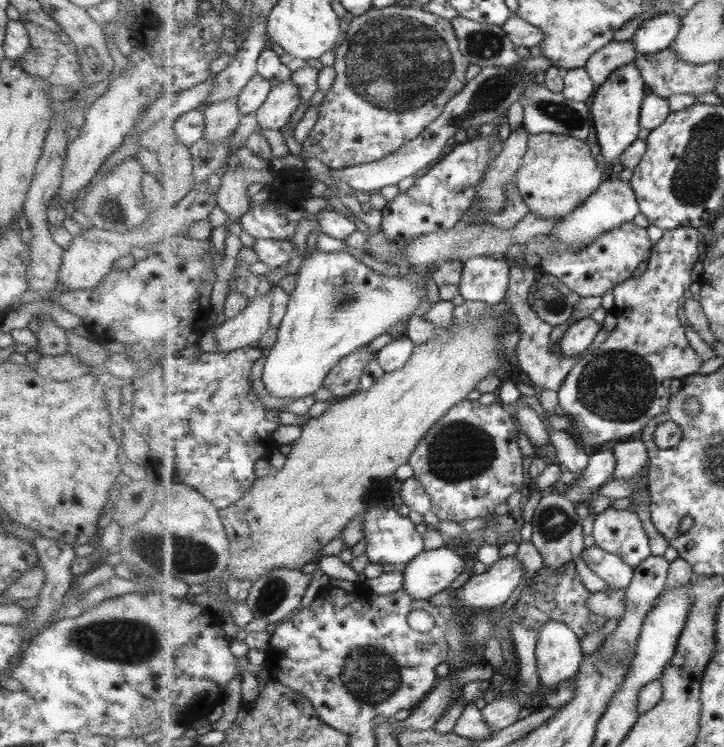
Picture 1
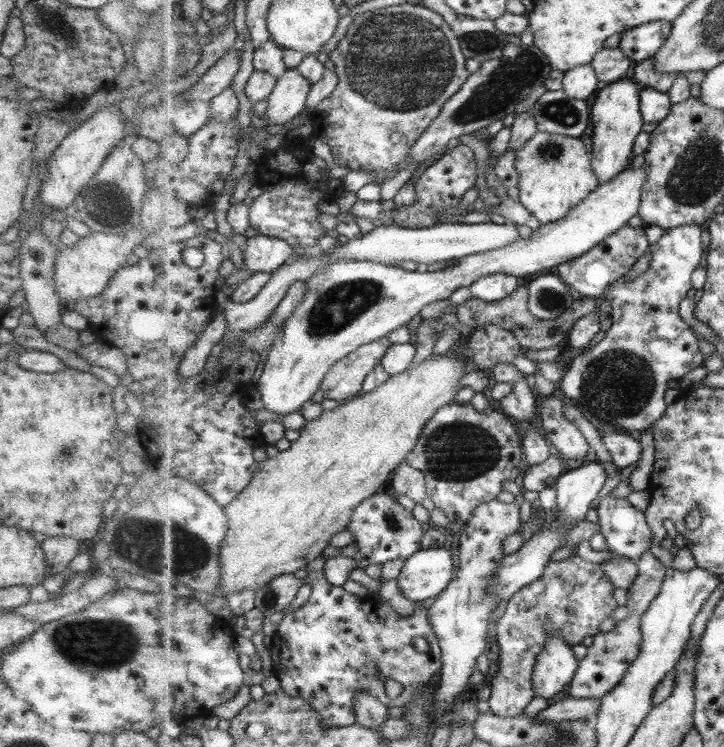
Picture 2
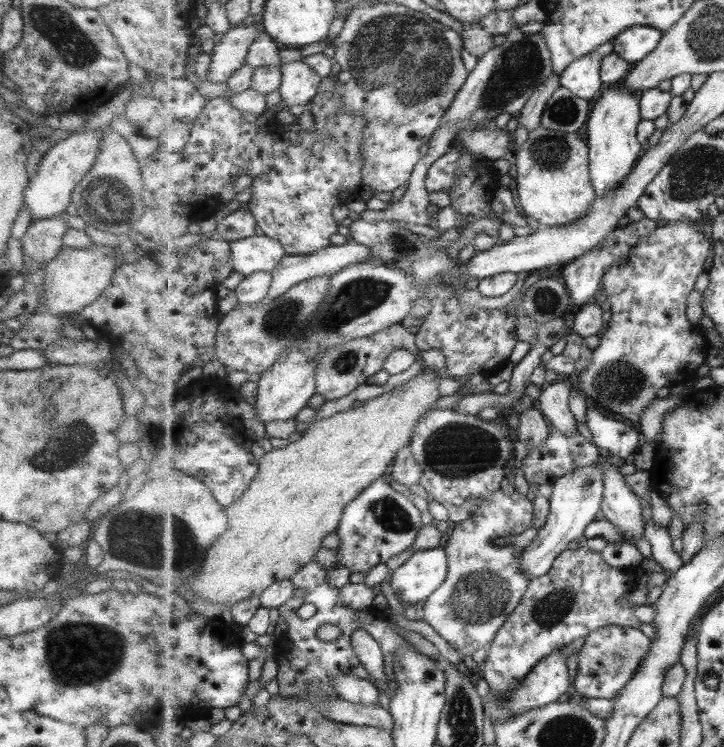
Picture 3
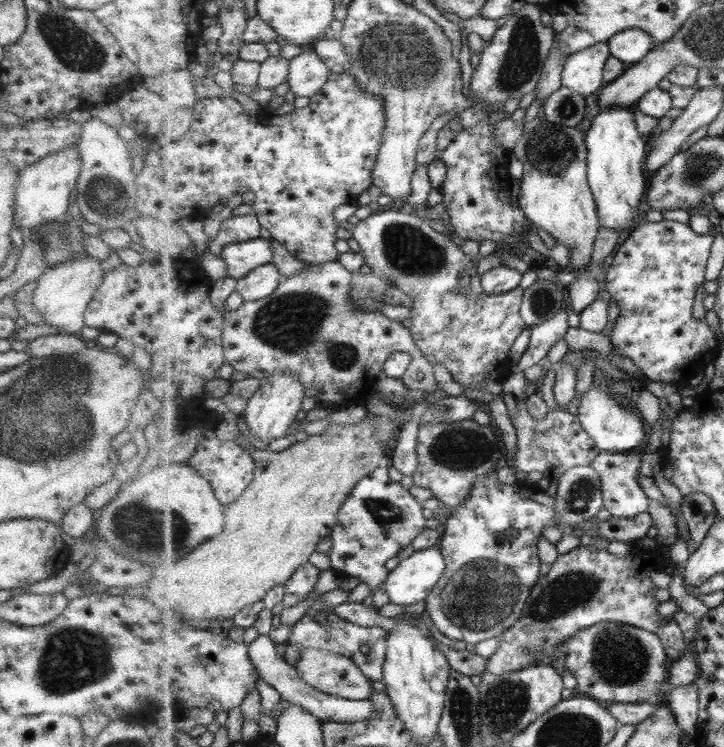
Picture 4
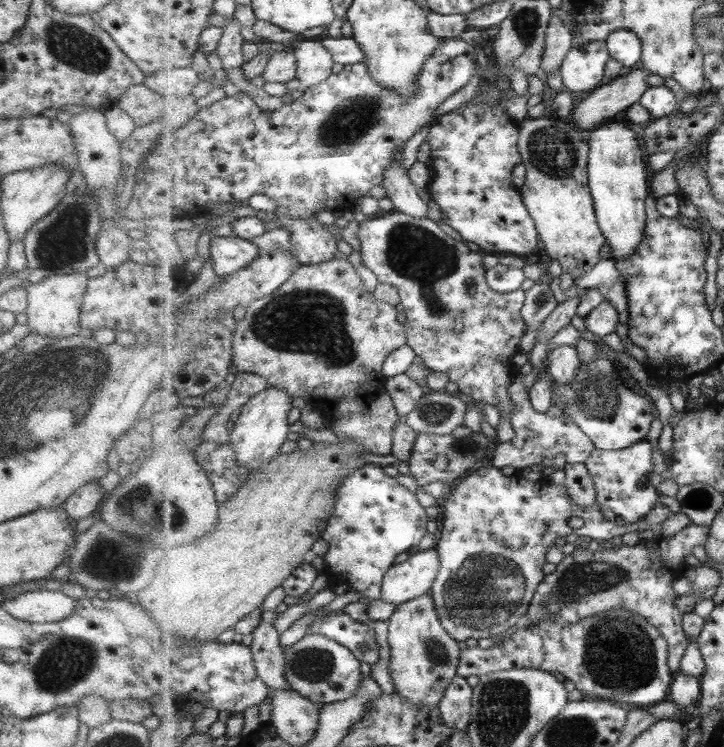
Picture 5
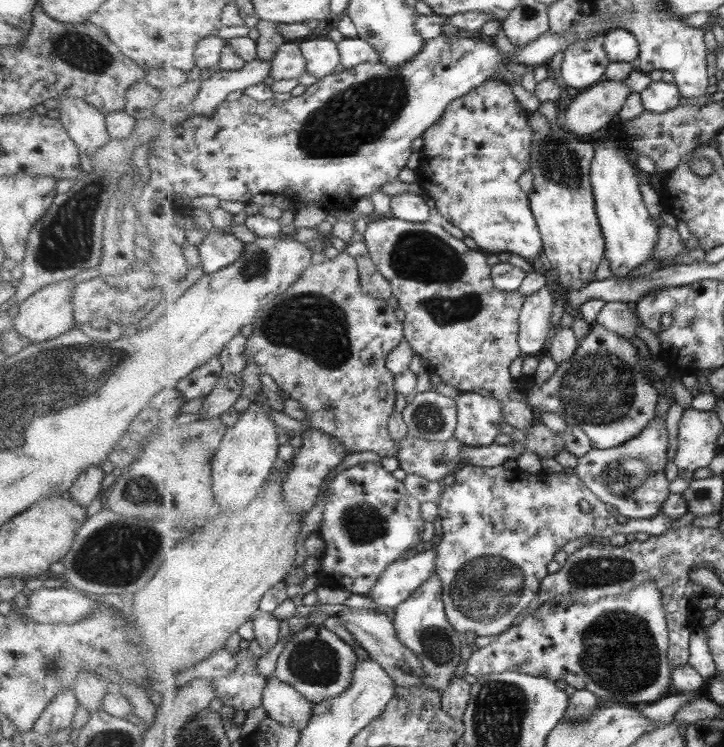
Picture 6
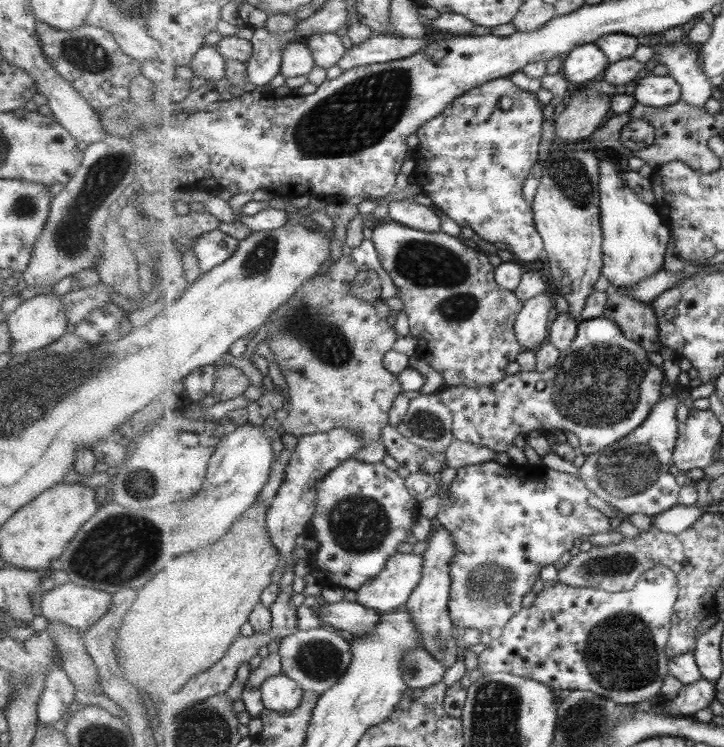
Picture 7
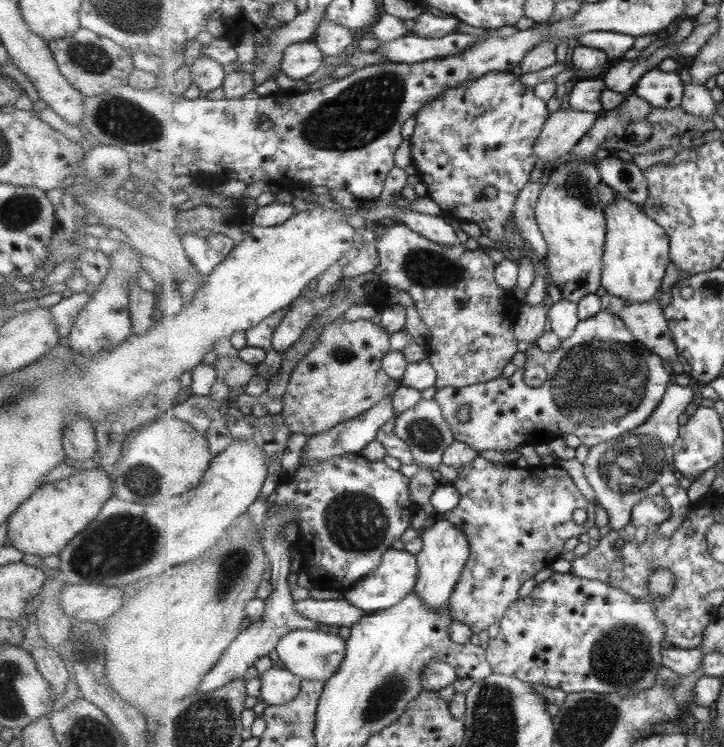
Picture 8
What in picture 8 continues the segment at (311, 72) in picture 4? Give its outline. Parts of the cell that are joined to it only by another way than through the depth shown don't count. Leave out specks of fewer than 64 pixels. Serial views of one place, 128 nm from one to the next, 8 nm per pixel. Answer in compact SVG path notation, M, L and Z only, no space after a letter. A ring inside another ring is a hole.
M324 17L314 42L321 47L325 56L341 56L347 52L347 46L351 46L353 42L357 41L357 36L358 32Z

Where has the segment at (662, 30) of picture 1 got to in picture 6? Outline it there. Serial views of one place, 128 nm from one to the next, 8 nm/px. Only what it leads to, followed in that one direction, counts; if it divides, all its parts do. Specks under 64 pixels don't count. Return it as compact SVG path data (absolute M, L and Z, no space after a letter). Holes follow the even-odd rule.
M613 29L602 39L611 62L639 64L640 42L631 32L624 29Z

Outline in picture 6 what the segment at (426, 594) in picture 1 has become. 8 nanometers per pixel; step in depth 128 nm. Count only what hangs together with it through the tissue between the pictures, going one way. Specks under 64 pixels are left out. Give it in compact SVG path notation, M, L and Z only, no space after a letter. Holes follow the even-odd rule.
M427 549L409 558L396 560L379 577L379 582L369 593L369 598L383 610L397 608L423 586L438 571L438 550Z

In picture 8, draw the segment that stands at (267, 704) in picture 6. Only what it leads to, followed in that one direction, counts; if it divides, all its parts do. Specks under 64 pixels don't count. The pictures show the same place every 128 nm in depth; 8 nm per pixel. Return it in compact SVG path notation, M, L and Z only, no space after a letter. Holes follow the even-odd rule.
M272 666L261 673L262 680L261 697L268 705L281 705L290 703L297 698L302 690L301 677L295 675L289 669L281 669Z

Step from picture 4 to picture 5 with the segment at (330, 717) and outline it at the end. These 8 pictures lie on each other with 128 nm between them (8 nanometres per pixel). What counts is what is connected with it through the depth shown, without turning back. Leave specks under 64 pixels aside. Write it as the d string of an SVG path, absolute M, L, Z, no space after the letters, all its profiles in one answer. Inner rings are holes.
M262 622L252 634L250 645L255 659L255 667L263 682L273 691L291 689L293 684L287 682L287 666L285 666L284 648L279 644L279 630L273 623Z

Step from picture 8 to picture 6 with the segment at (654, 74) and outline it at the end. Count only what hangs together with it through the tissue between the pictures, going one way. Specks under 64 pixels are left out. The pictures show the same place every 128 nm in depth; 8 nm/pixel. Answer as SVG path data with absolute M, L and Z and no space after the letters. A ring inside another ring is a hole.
M669 82L651 83L642 92L642 101L644 107L657 114L671 111L681 104L682 92L678 85Z

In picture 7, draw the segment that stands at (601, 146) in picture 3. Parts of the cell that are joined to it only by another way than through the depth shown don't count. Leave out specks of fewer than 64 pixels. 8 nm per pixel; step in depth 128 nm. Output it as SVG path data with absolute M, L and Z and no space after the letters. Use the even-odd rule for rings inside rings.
M611 160L600 162L601 180L599 193L602 196L602 227L604 232L604 267L602 274L611 286L624 288L635 286L641 280L657 274L665 264L665 252L669 248L672 230L662 214L647 204L629 184Z

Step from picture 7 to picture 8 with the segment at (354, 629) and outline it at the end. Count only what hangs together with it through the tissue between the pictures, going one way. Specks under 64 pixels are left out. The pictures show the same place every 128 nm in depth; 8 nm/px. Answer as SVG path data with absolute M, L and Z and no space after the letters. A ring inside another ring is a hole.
M343 597L331 600L314 600L311 598L295 603L299 612L315 623L322 622L329 627L347 626L350 629L359 623L368 613L357 608Z

